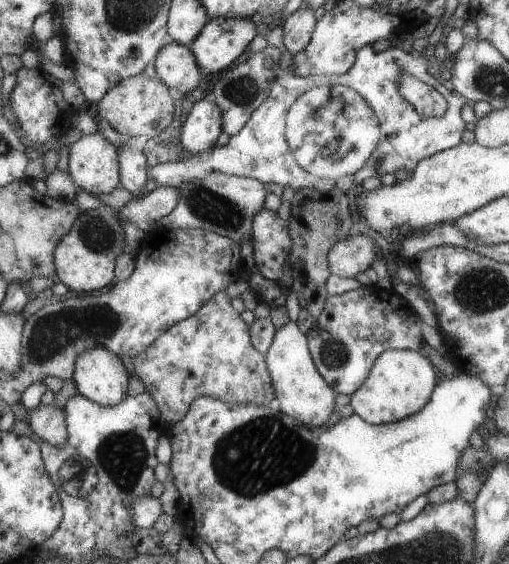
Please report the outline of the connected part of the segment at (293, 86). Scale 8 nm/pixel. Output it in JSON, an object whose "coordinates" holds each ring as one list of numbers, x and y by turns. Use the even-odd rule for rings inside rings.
{"coordinates":[[370,44,362,46,356,53,356,61,348,71,337,76,308,74,300,77,291,70,292,55,288,50,283,53,281,74,274,81,270,97,253,113,250,121,240,133,230,137,229,142,209,152,182,157,180,160,164,162,149,169,149,177,155,179,158,186,180,188,182,183,193,179,203,180,211,173,222,172,229,176,244,176,268,183,278,183,294,191,308,188,326,190,336,188,346,193,367,177,380,180,382,175,393,173,397,169,410,172,416,164,432,154,451,148,460,143,464,131,464,122,460,118,460,109,468,103,462,96,442,87,434,77,428,75,428,61,420,51,406,53,394,46,384,51,374,51],[404,72,432,86,448,100,448,109,439,118,421,118,417,111,402,99,397,92,397,79]]}

